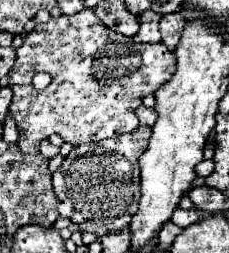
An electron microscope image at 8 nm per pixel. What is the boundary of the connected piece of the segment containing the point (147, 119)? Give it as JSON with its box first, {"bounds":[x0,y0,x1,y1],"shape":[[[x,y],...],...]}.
{"bounds":[135,104,157,126],"shape":[[[139,104],[139,106],[135,108],[135,114],[137,114],[137,118],[139,118],[139,122],[141,122],[143,126],[153,126],[155,120],[157,120],[157,112],[155,112],[153,108],[143,106],[143,104]]]}

